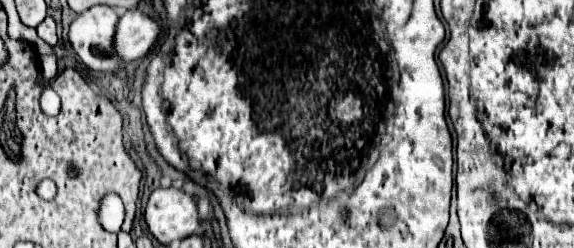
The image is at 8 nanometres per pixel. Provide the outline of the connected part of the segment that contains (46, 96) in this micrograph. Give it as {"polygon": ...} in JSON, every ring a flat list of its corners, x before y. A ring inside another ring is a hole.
{"polygon":[[46,86,42,88,40,106,42,106,42,112,46,112,46,116,56,116,60,112,60,96,50,86]]}

